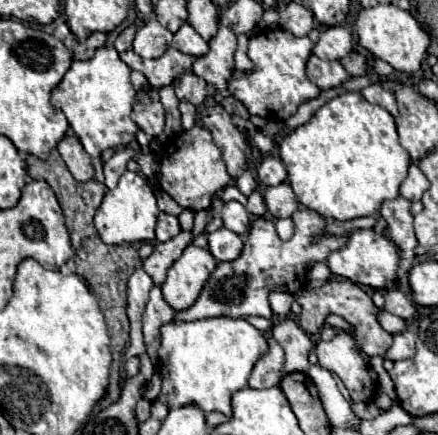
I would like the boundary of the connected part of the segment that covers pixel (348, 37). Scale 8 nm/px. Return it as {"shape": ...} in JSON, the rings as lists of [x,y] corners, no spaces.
{"shape":[[[344,26],[326,28],[314,46],[314,54],[322,60],[340,60],[350,50],[352,50],[352,34]]]}

